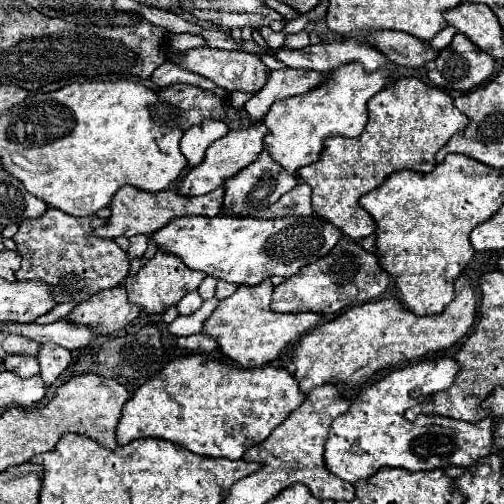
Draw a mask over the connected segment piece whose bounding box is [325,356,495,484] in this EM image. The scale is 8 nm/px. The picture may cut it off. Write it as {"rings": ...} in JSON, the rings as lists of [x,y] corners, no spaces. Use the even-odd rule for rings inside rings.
{"rings":[[[447,356],[425,358],[411,362],[405,368],[395,368],[379,380],[365,384],[349,410],[331,424],[329,440],[325,444],[325,466],[345,482],[355,484],[357,480],[373,476],[383,466],[405,468],[411,472],[445,466],[467,468],[487,456],[493,446],[495,430],[495,420],[489,416],[475,424],[443,416],[417,416],[415,422],[409,422],[403,416],[407,408],[425,400],[425,396],[449,388],[457,376],[457,368],[457,360]]]}

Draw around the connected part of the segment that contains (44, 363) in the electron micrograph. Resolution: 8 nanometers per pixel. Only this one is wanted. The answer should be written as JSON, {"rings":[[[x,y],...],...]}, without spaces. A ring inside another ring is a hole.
{"rings":[[[43,344],[37,354],[37,360],[41,364],[41,378],[45,380],[45,384],[53,384],[57,376],[69,366],[71,352],[57,344]]]}

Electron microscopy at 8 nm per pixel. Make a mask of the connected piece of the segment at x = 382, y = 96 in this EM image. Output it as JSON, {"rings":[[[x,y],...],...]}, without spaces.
{"rings":[[[399,78],[369,100],[369,122],[361,136],[345,138],[345,142],[325,142],[321,158],[315,164],[299,168],[297,176],[313,188],[313,210],[331,224],[335,224],[349,238],[365,238],[375,234],[375,220],[361,210],[359,198],[377,188],[389,174],[397,170],[431,172],[435,168],[435,154],[455,132],[463,132],[467,118],[453,106],[453,98],[435,86],[423,84],[419,78]]]}

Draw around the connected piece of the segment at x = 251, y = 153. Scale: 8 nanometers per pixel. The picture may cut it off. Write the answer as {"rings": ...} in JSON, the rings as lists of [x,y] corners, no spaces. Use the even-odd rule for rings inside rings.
{"rings":[[[255,122],[255,124],[249,124],[249,126],[241,124],[233,130],[229,130],[223,138],[215,140],[207,148],[203,162],[187,172],[187,176],[183,178],[181,188],[177,192],[183,194],[183,196],[201,196],[201,194],[207,194],[207,192],[219,188],[229,176],[237,174],[241,168],[245,168],[247,164],[251,164],[259,156],[259,152],[263,150],[263,136],[265,134],[267,134],[267,128],[265,128],[263,122]]]}

